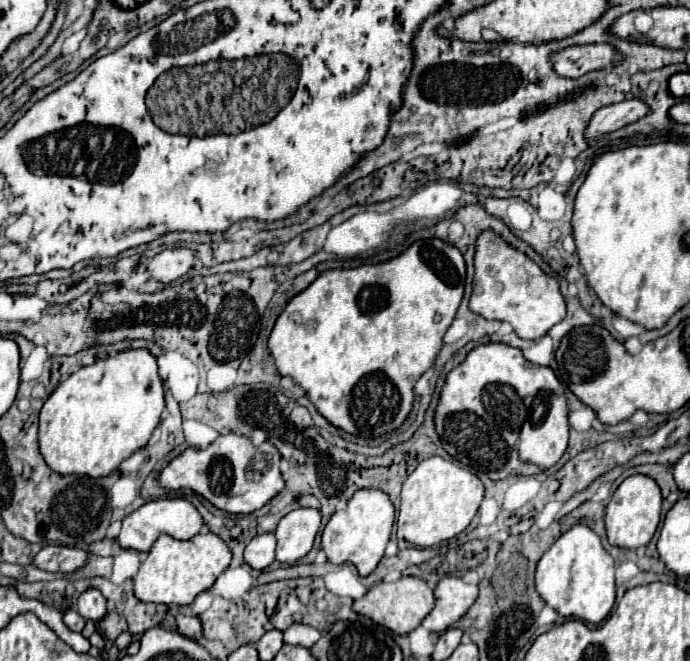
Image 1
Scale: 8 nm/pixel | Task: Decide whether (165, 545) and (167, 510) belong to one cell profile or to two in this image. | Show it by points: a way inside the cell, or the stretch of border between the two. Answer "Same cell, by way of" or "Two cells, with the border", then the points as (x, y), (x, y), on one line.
Two cells, with the border (148, 553), (154, 542), (161, 535), (167, 534), (178, 540), (190, 540), (190, 538), (201, 532)

